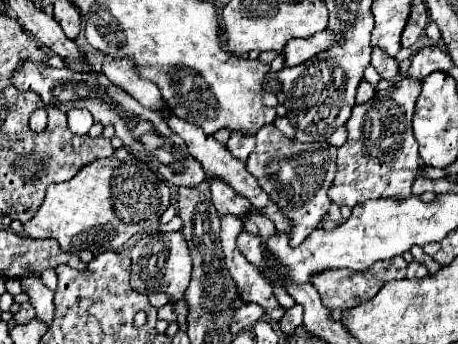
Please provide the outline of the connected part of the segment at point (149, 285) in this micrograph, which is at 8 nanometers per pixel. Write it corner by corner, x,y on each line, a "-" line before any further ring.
164,232
164,234
154,234
140,238
134,248
130,250
132,254
132,278
130,284
136,292
142,294
152,294
152,292
164,292
170,298
170,304
176,304
178,300
184,298
184,292
190,282
190,270
192,270
192,260
188,254
186,240
180,232

